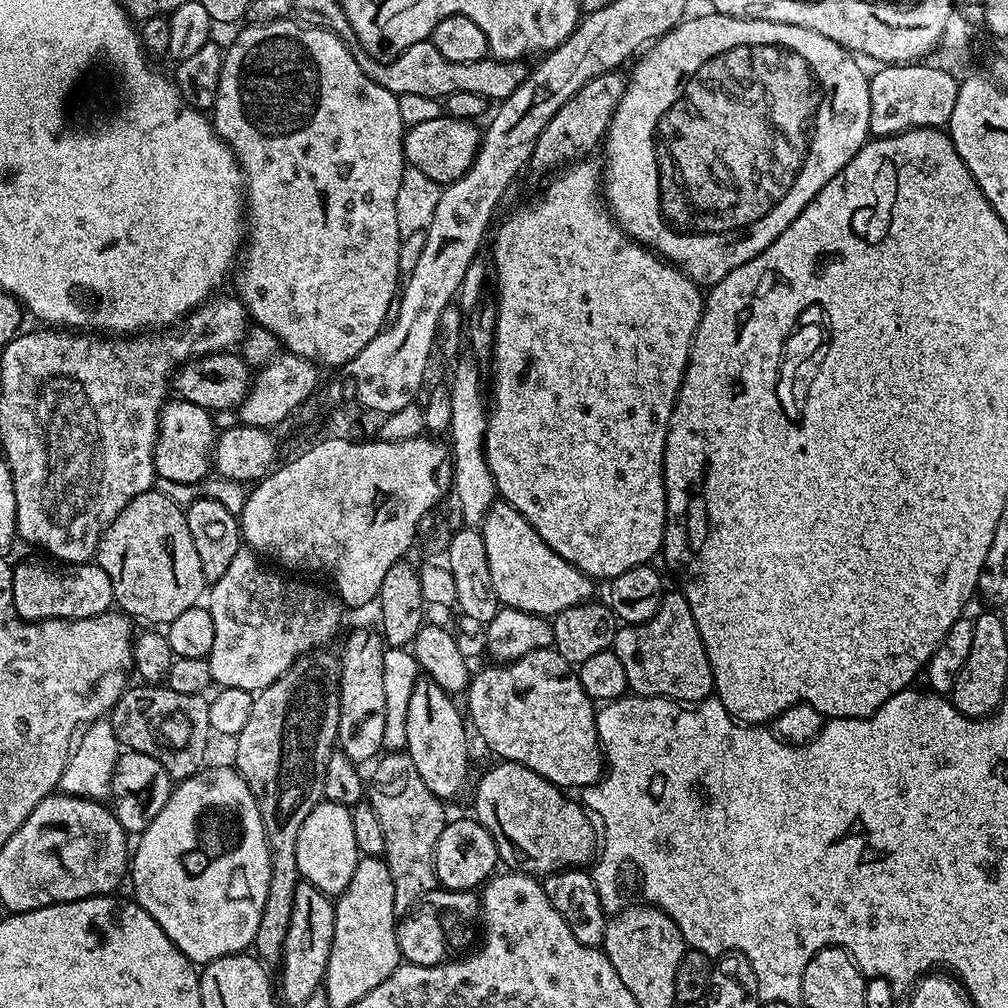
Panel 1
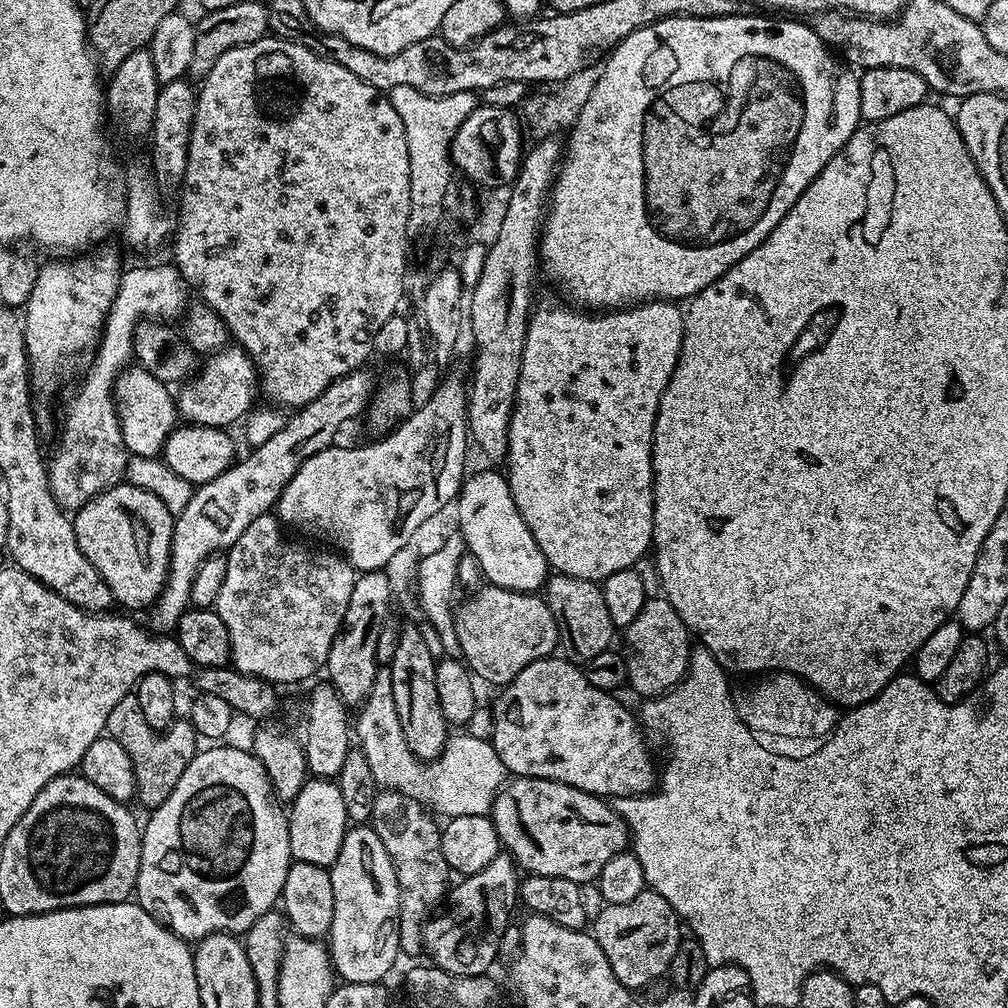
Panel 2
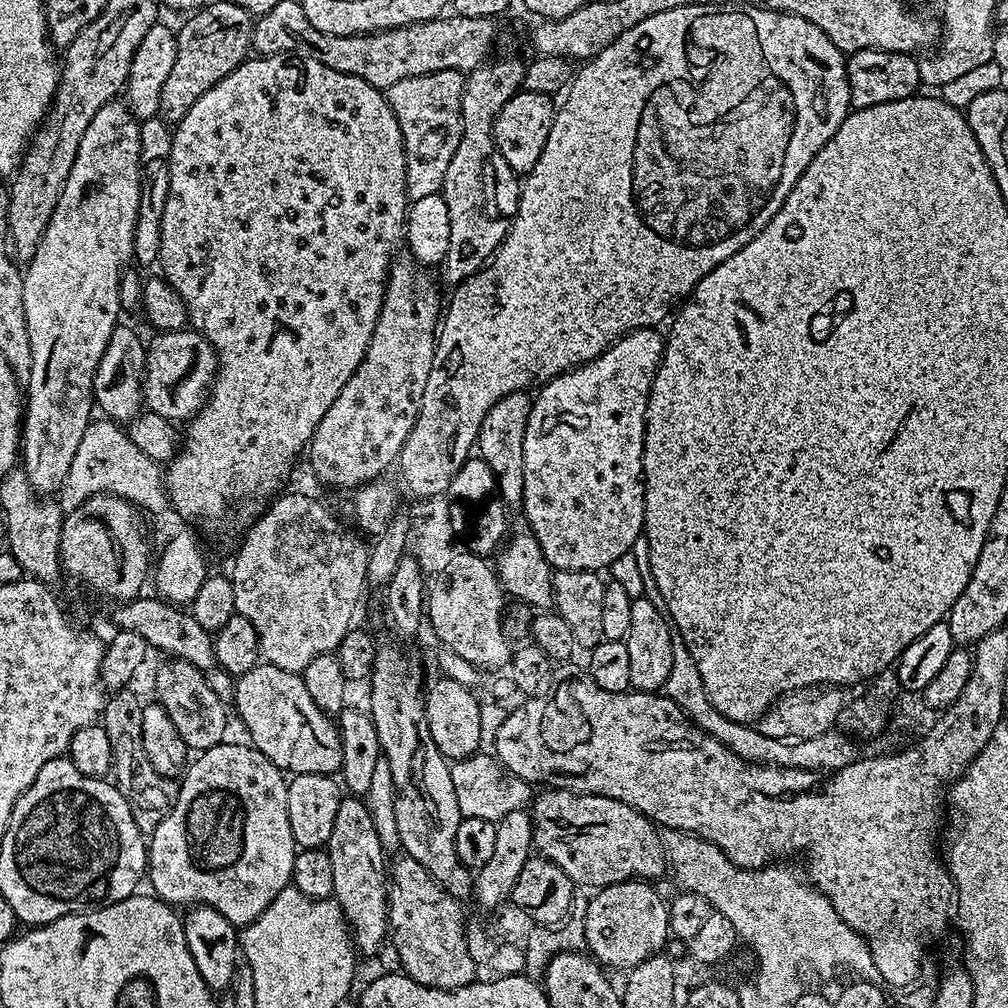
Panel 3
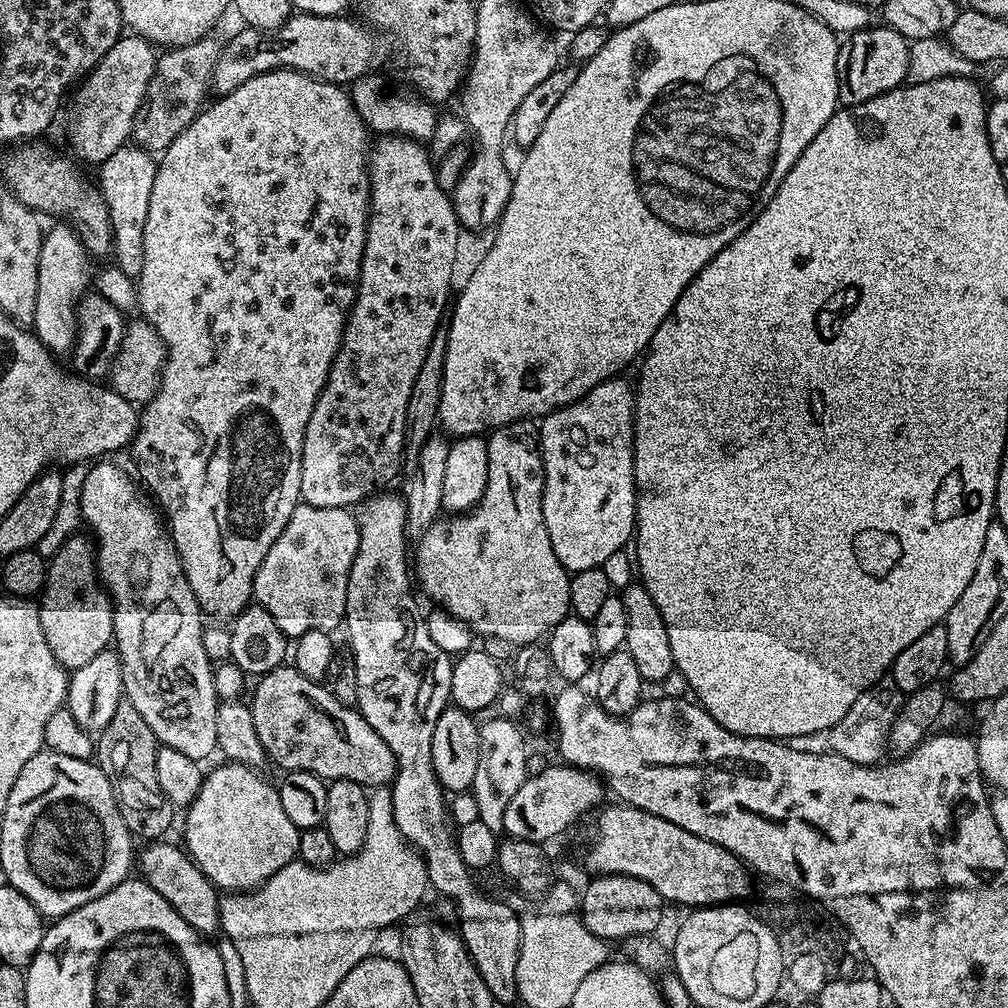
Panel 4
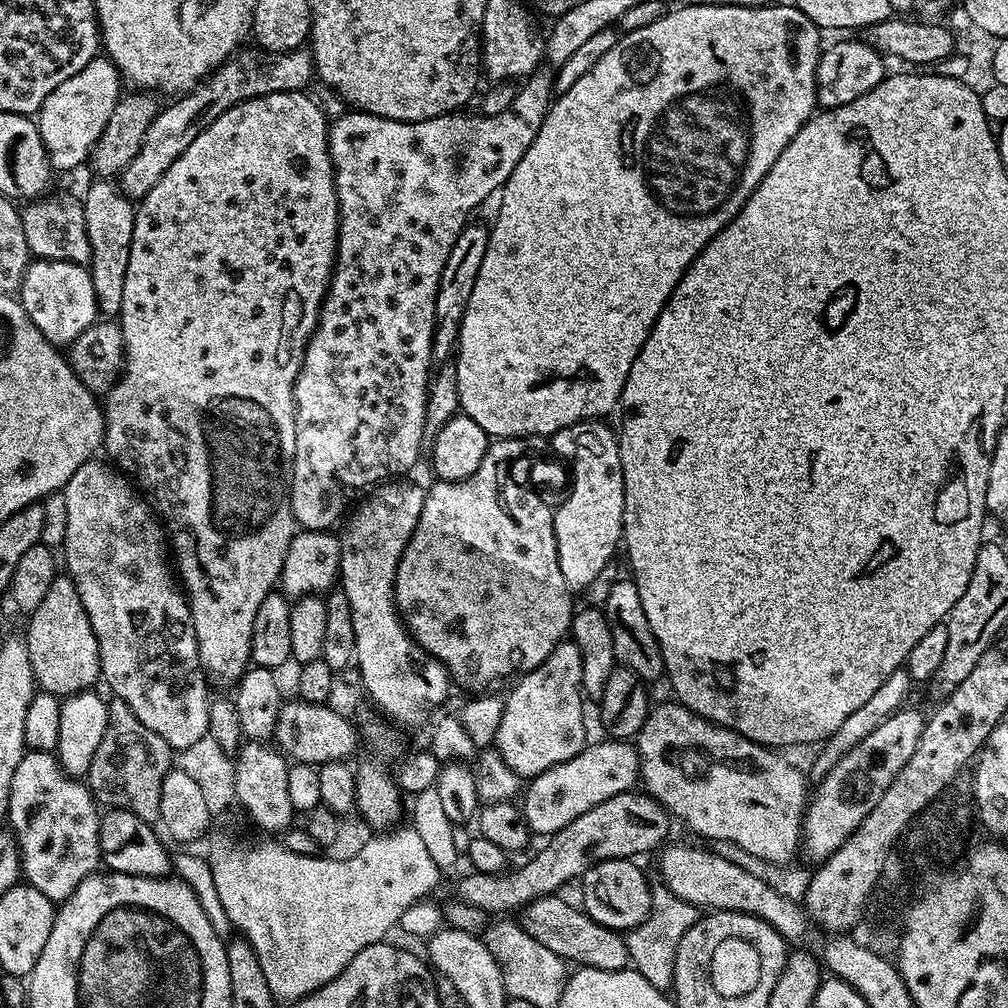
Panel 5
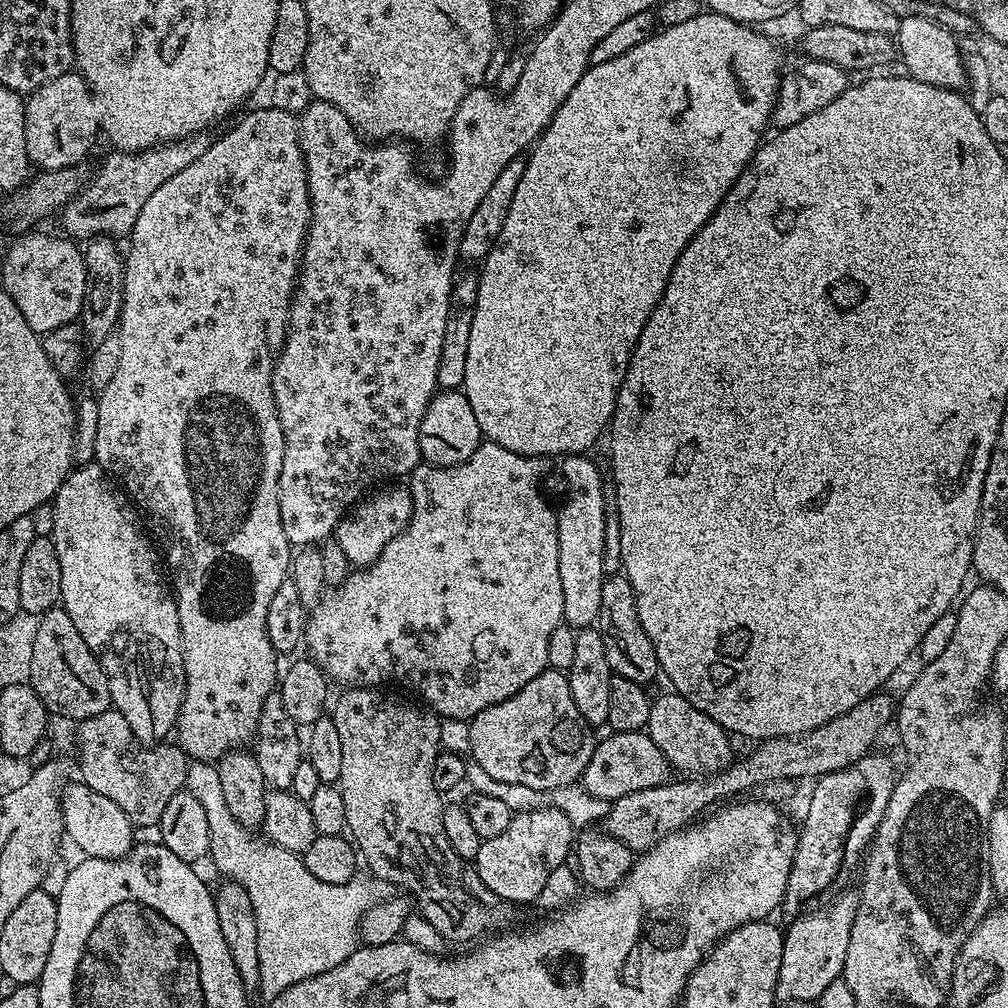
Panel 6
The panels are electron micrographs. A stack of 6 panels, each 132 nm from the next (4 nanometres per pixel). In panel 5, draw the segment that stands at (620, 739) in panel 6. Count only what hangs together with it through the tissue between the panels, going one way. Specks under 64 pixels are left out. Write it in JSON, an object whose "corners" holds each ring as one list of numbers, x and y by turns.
{"corners":[[604,738,601,744,589,743,569,761,546,770,529,779,523,789,522,811,529,829,541,838,548,838,591,807,608,798,633,791,640,780,640,753,635,743,628,740]]}

